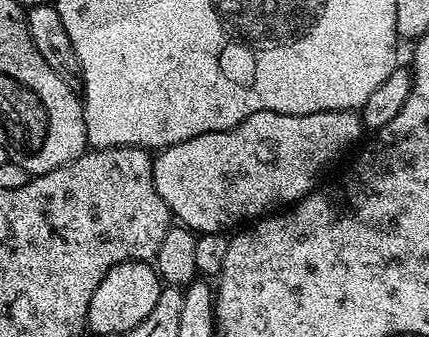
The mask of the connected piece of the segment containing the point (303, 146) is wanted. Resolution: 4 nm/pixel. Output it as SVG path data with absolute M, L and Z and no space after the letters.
M271 111L252 113L252 117L240 121L240 125L232 129L204 133L157 152L154 160L156 193L164 197L171 216L181 226L189 227L195 233L222 233L227 230L225 227L237 228L247 221L257 221L279 209L289 208L309 195L319 186L322 170L362 134L364 128L358 111L321 111L303 115Z

